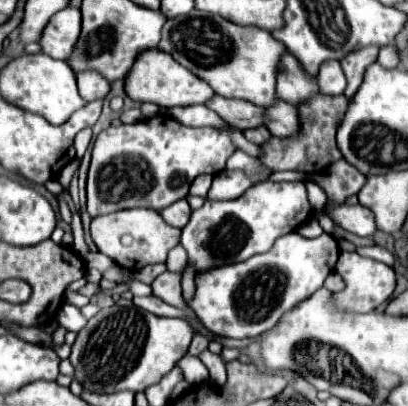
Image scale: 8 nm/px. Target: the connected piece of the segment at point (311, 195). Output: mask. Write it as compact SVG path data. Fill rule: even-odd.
M305 181L308 199L314 210L321 210L328 202L325 192L312 181Z

